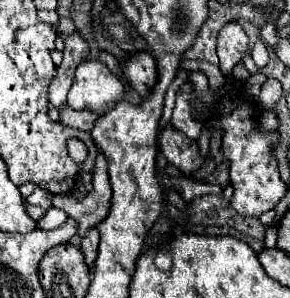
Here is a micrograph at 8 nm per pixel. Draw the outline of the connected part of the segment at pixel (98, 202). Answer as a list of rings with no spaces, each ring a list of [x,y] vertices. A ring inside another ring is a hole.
[[[97,156],[93,168],[93,192],[89,192],[83,200],[75,200],[71,194],[55,194],[51,202],[55,208],[67,212],[71,218],[77,220],[79,236],[85,236],[91,226],[97,226],[107,216],[111,206],[111,184],[105,156]]]

